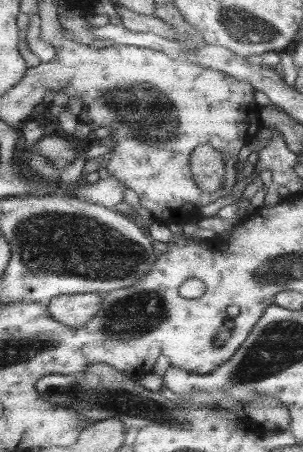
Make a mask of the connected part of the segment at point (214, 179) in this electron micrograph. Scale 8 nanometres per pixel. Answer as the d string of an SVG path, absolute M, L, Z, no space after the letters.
M200 145L191 155L189 171L200 191L214 192L224 182L224 158L211 146Z

